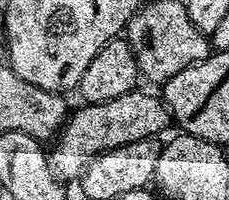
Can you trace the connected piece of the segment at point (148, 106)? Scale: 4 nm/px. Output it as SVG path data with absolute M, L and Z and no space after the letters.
M131 91L120 95L116 99L108 99L104 103L95 105L83 104L82 109L76 108L67 116L65 124L57 134L53 142L54 150L49 150L50 168L63 182L81 178L86 170L86 162L97 153L103 153L106 149L115 149L128 143L136 143L145 137L157 138L158 132L167 124L171 124L172 118L166 112L165 104L161 96L150 93L138 93Z

